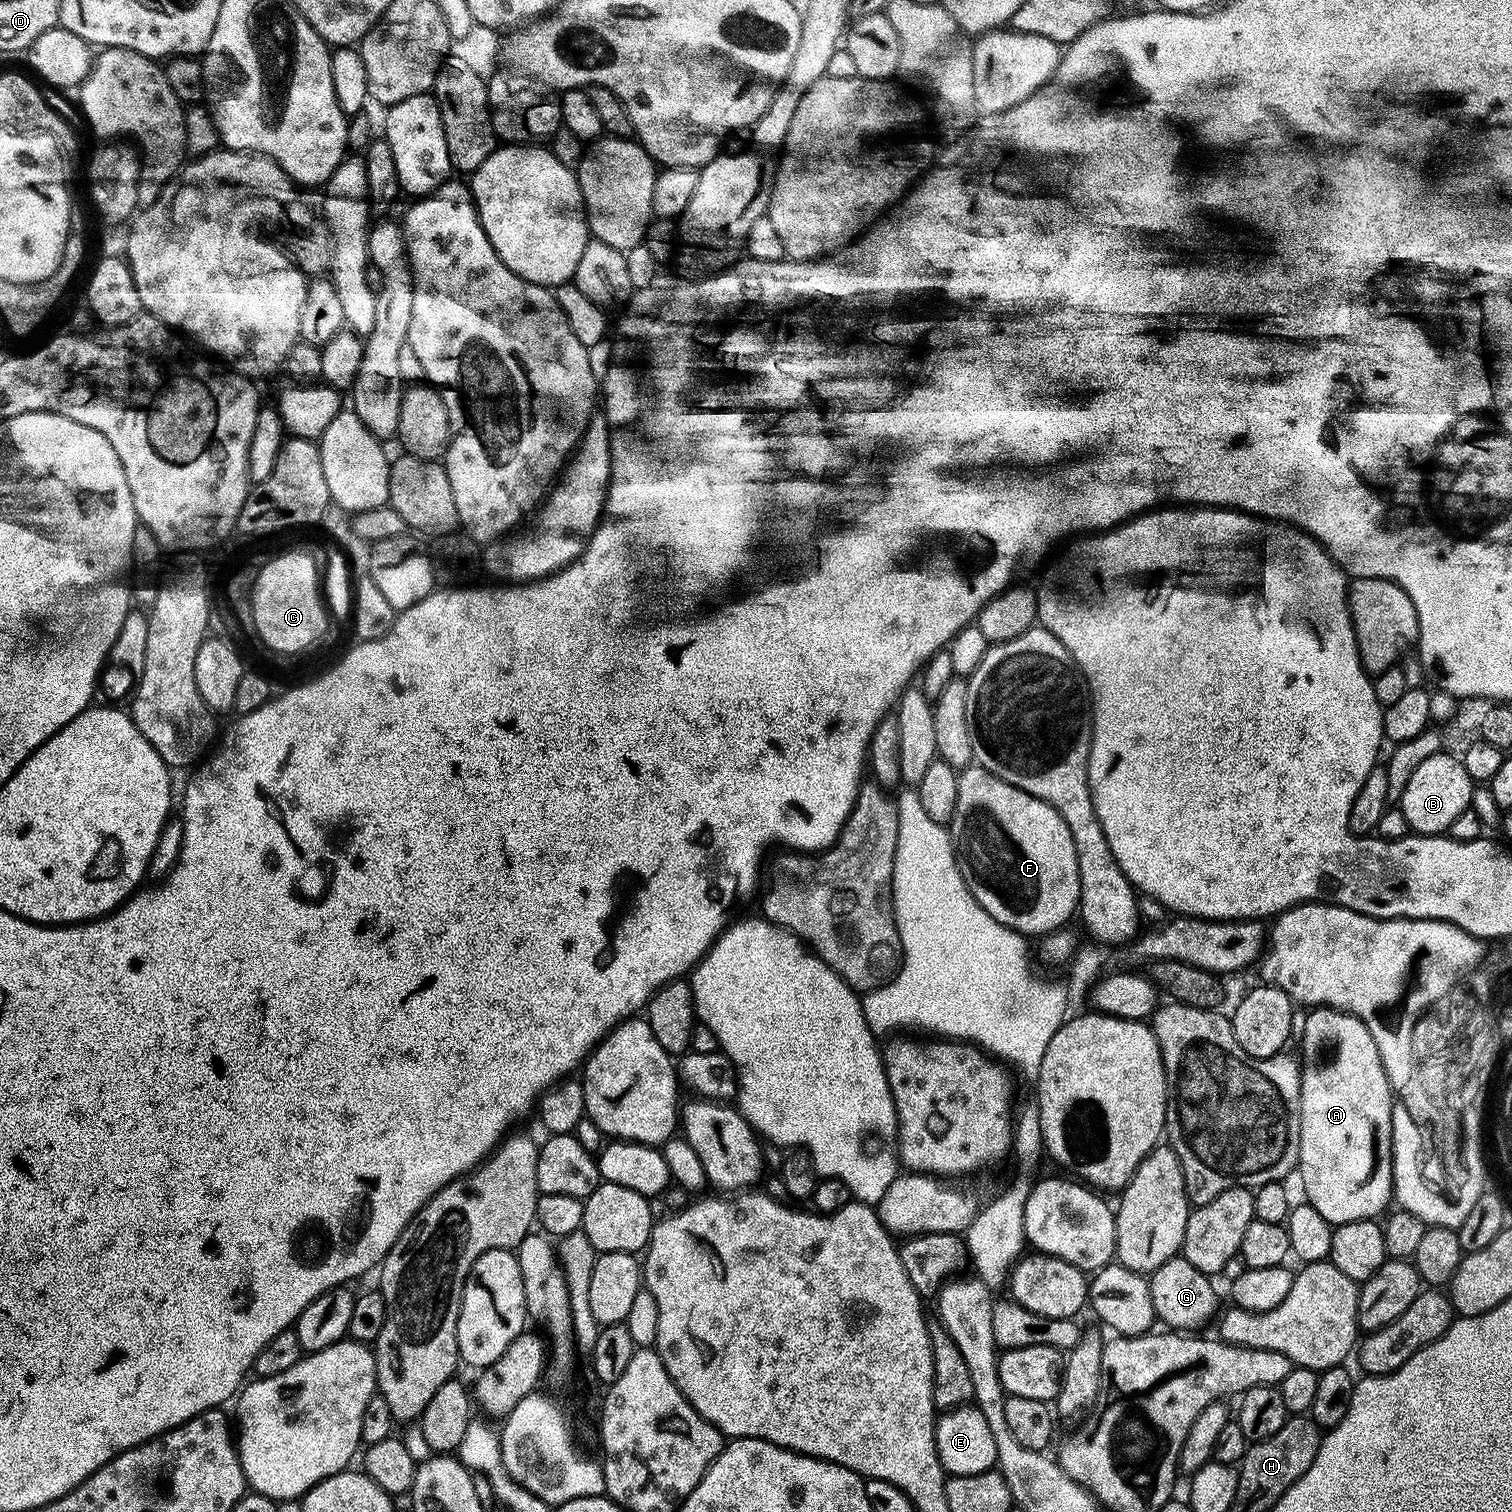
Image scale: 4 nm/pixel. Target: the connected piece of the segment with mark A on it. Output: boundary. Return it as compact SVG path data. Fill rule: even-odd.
M1322 1008L1311 1013L1312 1016L1304 1024L1304 1044L1308 1048L1324 1048L1327 1044L1333 1044L1336 1047L1336 1057L1333 1058L1332 1064L1325 1068L1308 1068L1304 1074L1304 1085L1302 1086L1302 1102L1300 1103L1300 1131L1298 1139L1300 1141L1300 1166L1298 1177L1304 1183L1304 1192L1307 1203L1312 1205L1326 1222L1333 1226L1349 1224L1350 1222L1362 1222L1363 1220L1376 1220L1391 1205L1394 1200L1392 1187L1394 1186L1394 1174L1392 1173L1392 1110L1394 1101L1394 1089L1392 1083L1388 1081L1388 1075L1384 1069L1382 1058L1378 1054L1378 1046L1370 1034L1370 1030L1358 1018L1354 1018L1345 1012L1336 1012L1333 1008Z

